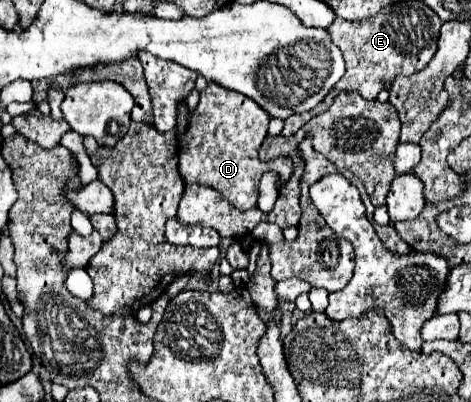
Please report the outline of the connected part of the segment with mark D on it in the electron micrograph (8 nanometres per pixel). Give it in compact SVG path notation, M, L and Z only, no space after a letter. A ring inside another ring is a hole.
M210 83L210 87L200 93L200 103L190 115L190 125L184 135L186 147L180 149L178 171L184 183L200 183L216 189L238 211L256 207L258 179L264 171L276 171L280 175L280 183L292 175L290 159L274 159L268 163L258 159L258 149L266 137L268 123L268 113L262 107L256 107L256 101L234 91L224 91L224 87Z

